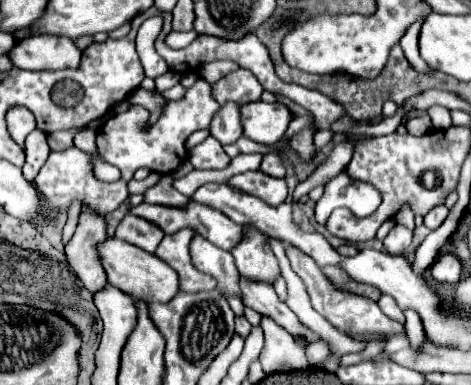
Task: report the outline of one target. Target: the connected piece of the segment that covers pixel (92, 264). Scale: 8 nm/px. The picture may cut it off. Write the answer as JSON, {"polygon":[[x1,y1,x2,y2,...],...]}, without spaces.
{"polygon":[[84,206,76,232,66,244,66,256,90,292,96,292,100,284,106,284,106,272,98,254,98,244,106,238,106,216,90,206]]}

